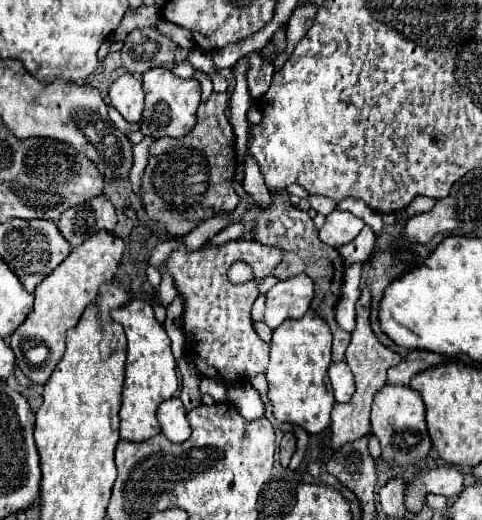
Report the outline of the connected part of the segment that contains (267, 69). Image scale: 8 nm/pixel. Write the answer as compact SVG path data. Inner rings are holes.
M260 52L246 54L246 60L250 64L250 69L247 73L249 92L251 96L258 98L258 96L262 96L268 90L268 86L272 82L274 66L272 66L272 62L264 62Z

